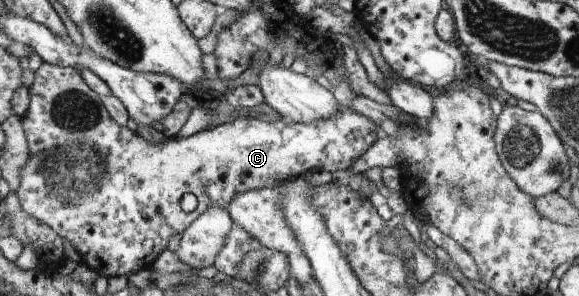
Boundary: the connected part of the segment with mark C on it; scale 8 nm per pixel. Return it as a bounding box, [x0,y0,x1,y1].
[16,62,378,280]

